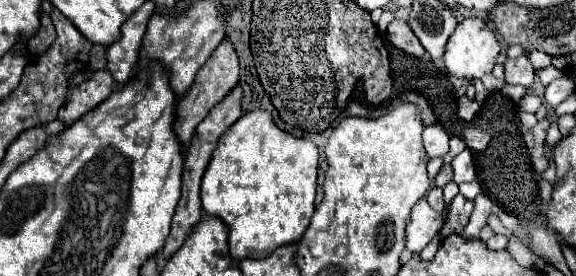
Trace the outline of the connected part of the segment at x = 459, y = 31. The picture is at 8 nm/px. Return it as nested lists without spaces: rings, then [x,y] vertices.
[[[470,16],[464,18],[462,22],[458,22],[454,34],[450,36],[448,44],[446,44],[446,54],[444,54],[444,62],[446,68],[456,76],[456,78],[464,78],[464,80],[482,80],[486,90],[494,92],[494,90],[502,90],[506,82],[496,80],[492,76],[492,68],[496,64],[496,58],[500,54],[500,42],[494,34],[494,30],[486,24],[486,20],[478,18],[478,16]]]

